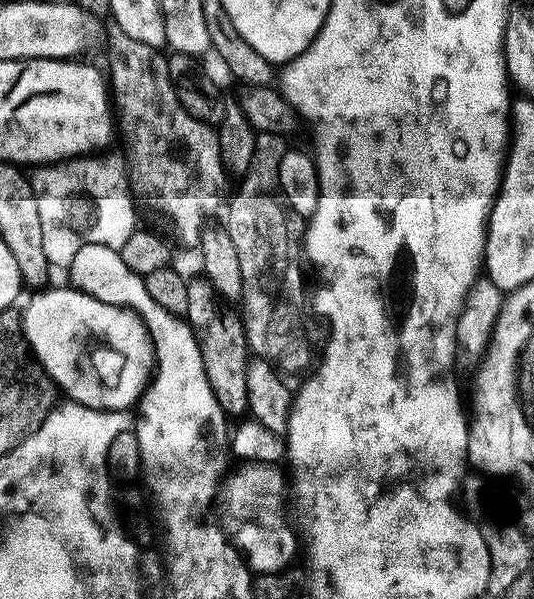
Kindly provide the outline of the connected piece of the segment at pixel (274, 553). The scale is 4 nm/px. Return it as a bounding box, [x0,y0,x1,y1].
[221,463,295,574]

